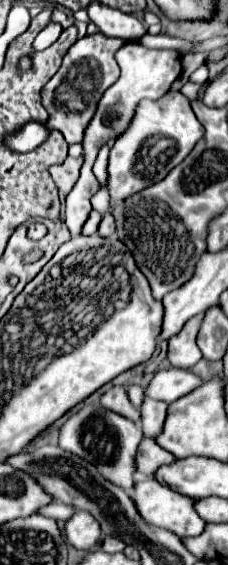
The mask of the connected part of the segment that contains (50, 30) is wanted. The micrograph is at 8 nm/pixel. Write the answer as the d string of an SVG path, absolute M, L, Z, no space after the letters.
M51 21L51 24L47 24L39 34L37 34L37 38L35 38L35 42L33 42L33 50L45 50L47 46L51 46L55 40L57 40L57 36L60 36L63 31L62 26L54 21Z

